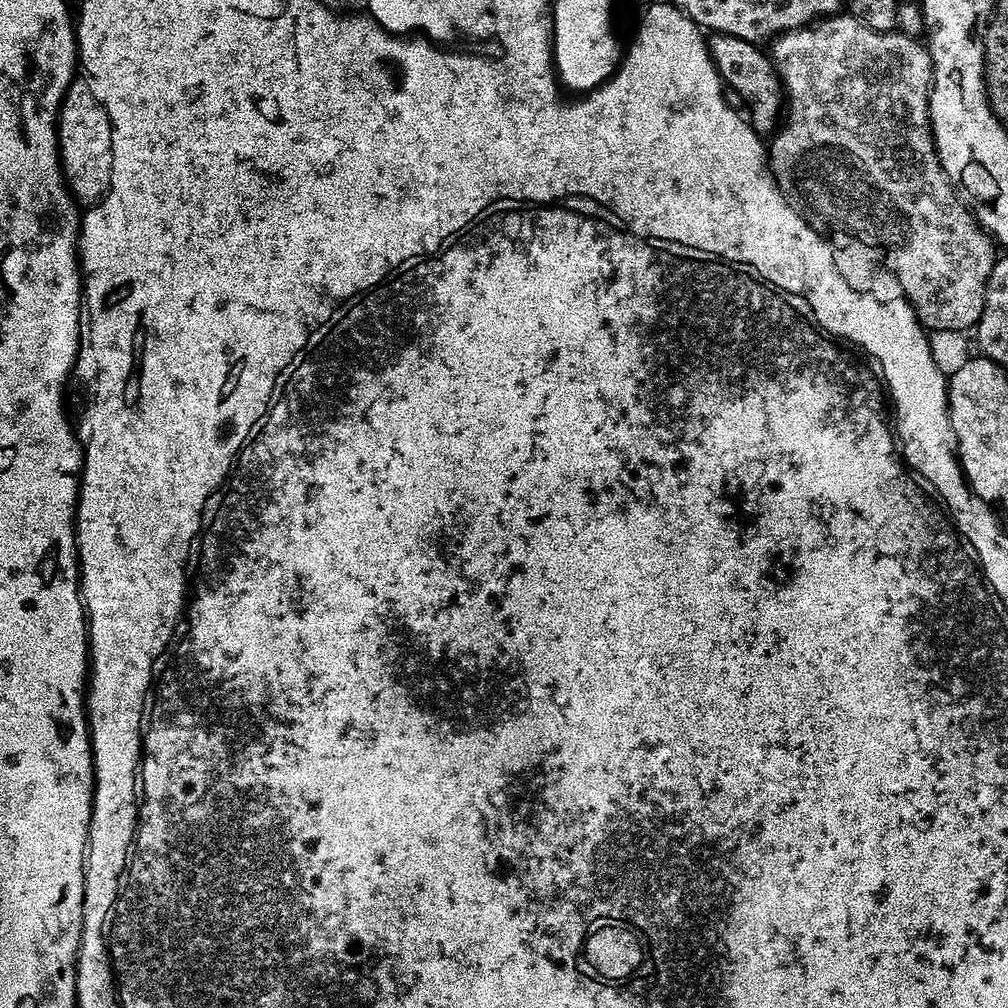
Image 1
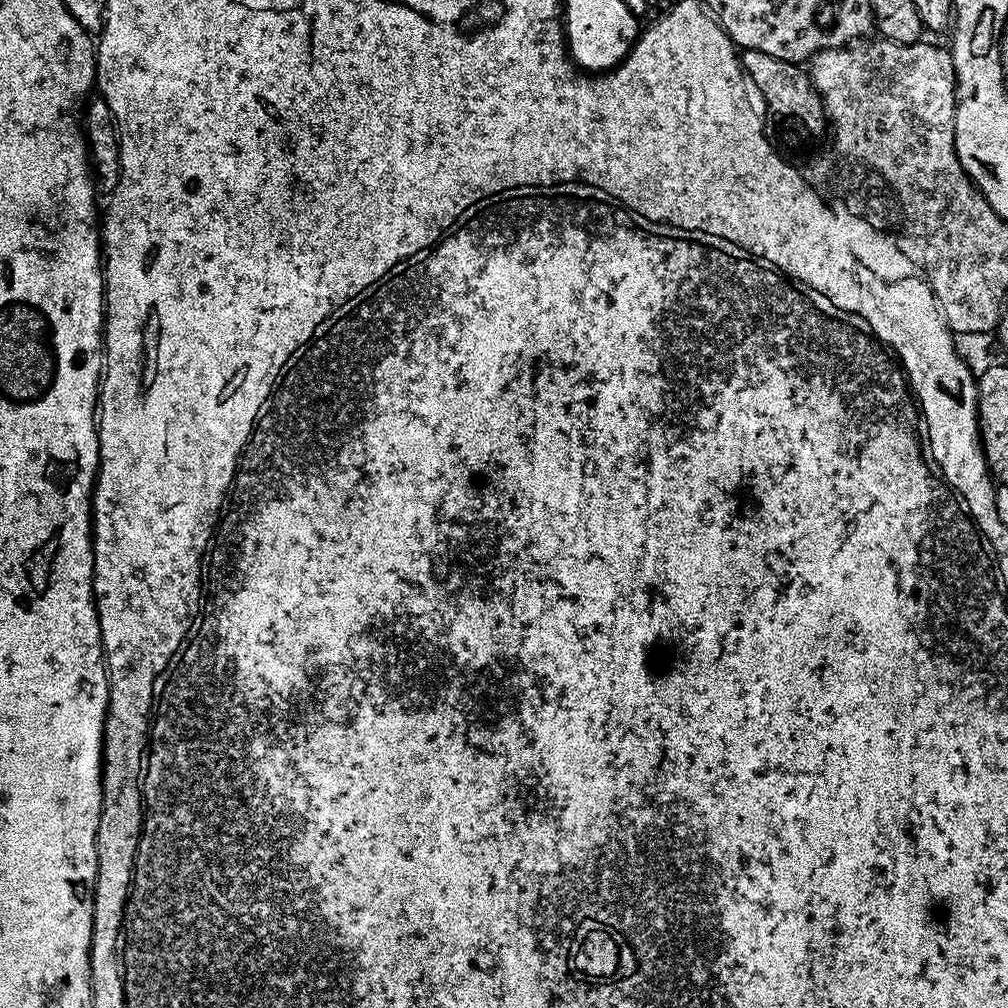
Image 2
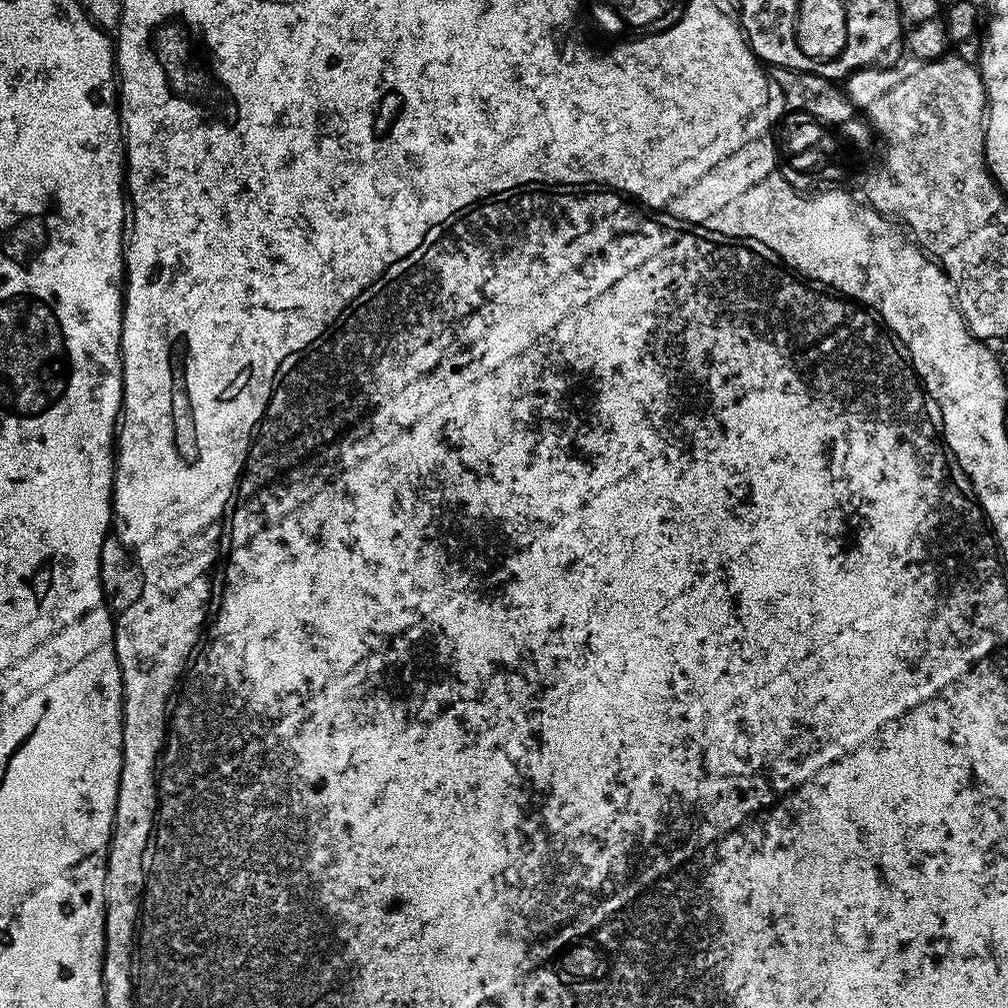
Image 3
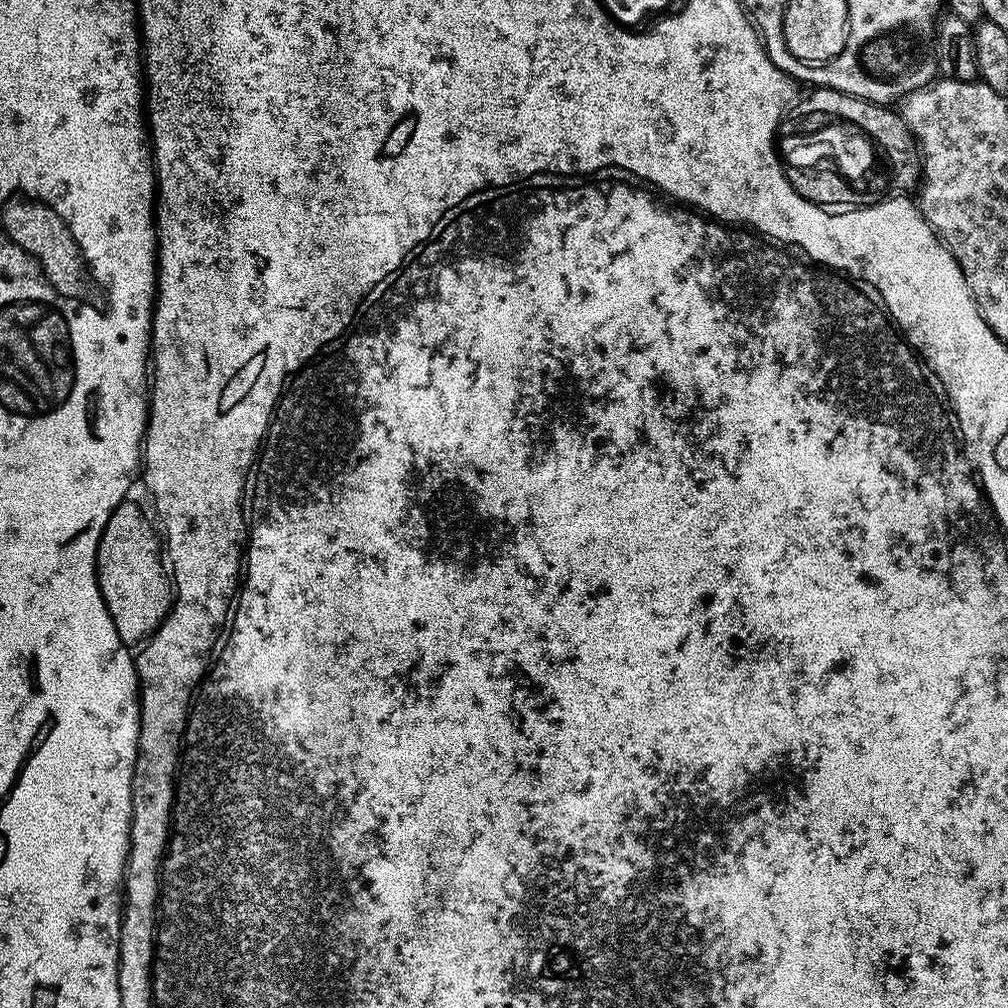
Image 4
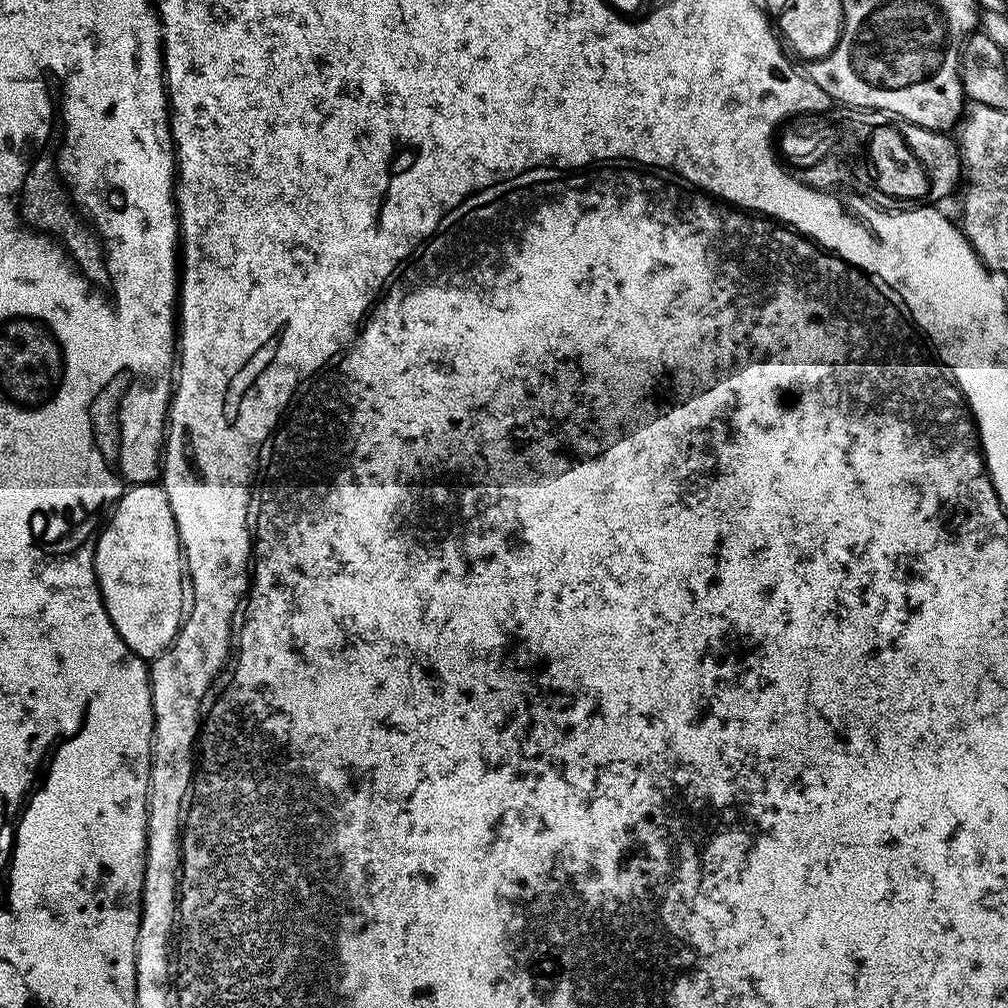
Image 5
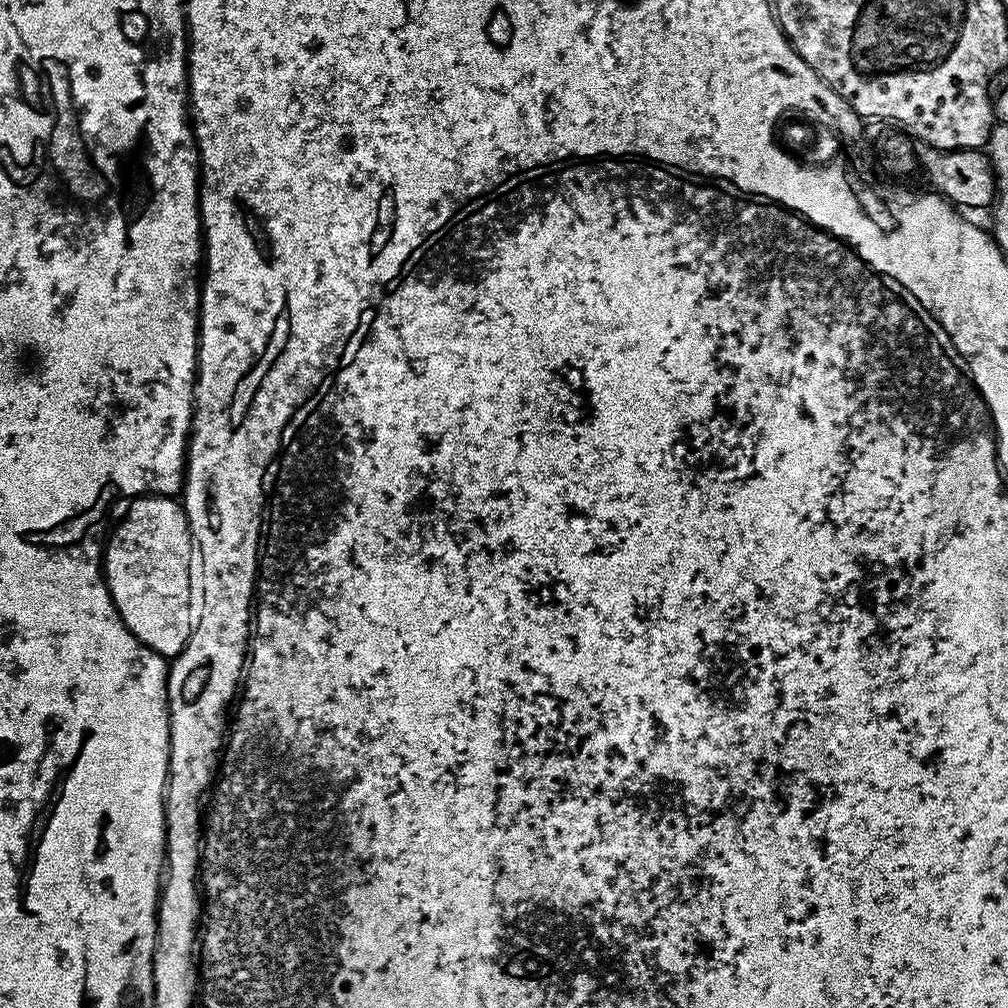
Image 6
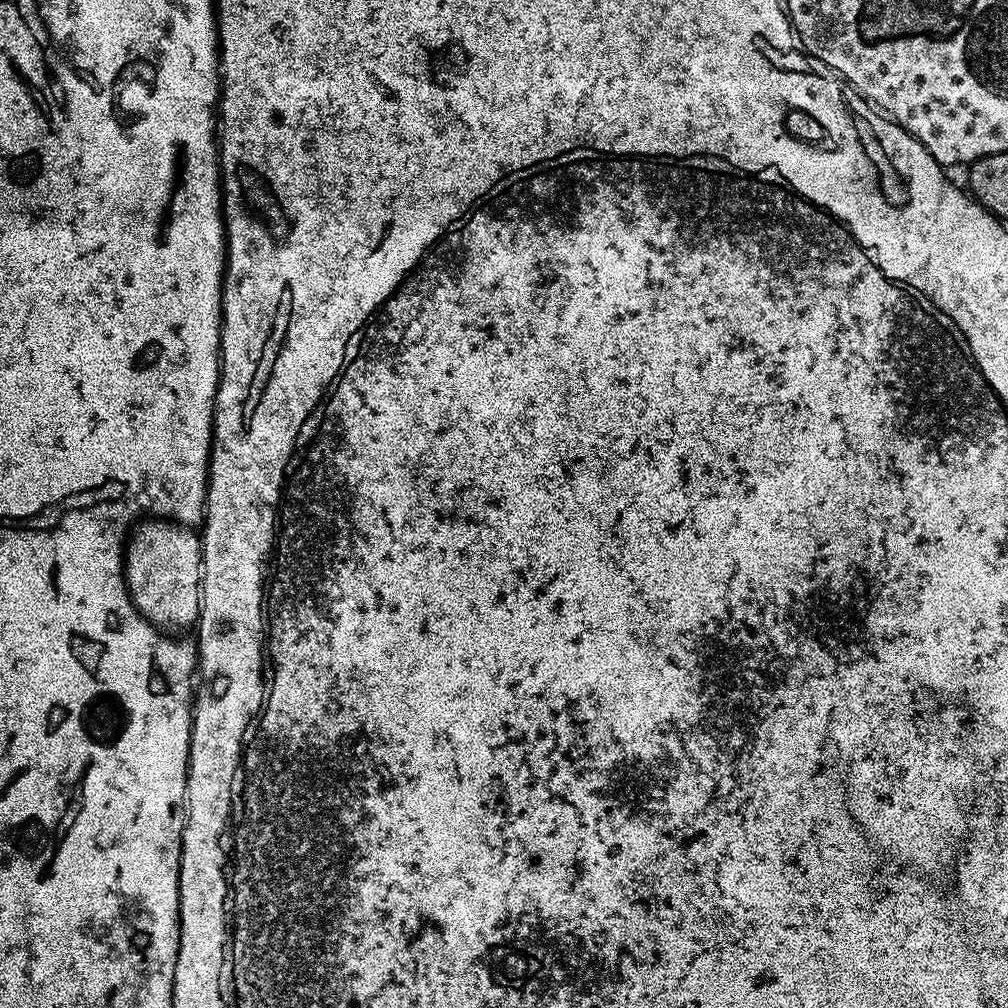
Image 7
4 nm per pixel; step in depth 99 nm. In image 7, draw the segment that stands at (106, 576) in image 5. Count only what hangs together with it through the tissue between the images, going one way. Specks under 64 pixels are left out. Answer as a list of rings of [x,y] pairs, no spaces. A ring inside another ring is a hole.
[[[148,518],[143,522],[137,523],[131,529],[130,535],[126,540],[126,551],[124,554],[124,581],[128,584],[128,595],[132,598],[132,604],[136,607],[137,612],[140,612],[155,628],[163,630],[168,634],[176,634],[179,628],[188,628],[197,623],[200,618],[200,597],[202,595],[202,540],[199,535],[196,536],[191,527],[183,524],[177,524],[163,518]]]

